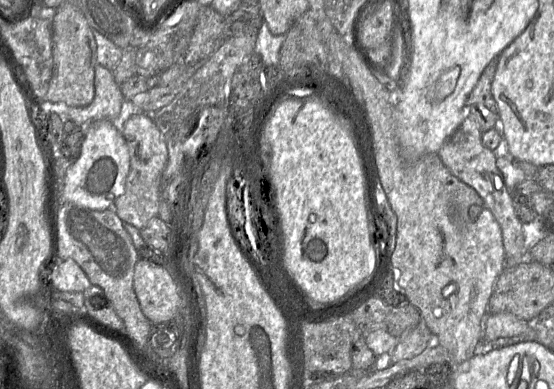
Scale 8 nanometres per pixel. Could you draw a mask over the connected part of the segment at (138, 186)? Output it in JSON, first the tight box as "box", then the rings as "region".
{"box":[113,114,168,230],"region":[[[135,114],[122,128],[130,157],[130,169],[125,180],[125,190],[114,204],[113,210],[123,223],[139,230],[158,215],[161,199],[161,176],[168,160],[168,149],[162,133],[154,123],[152,114]]]}

